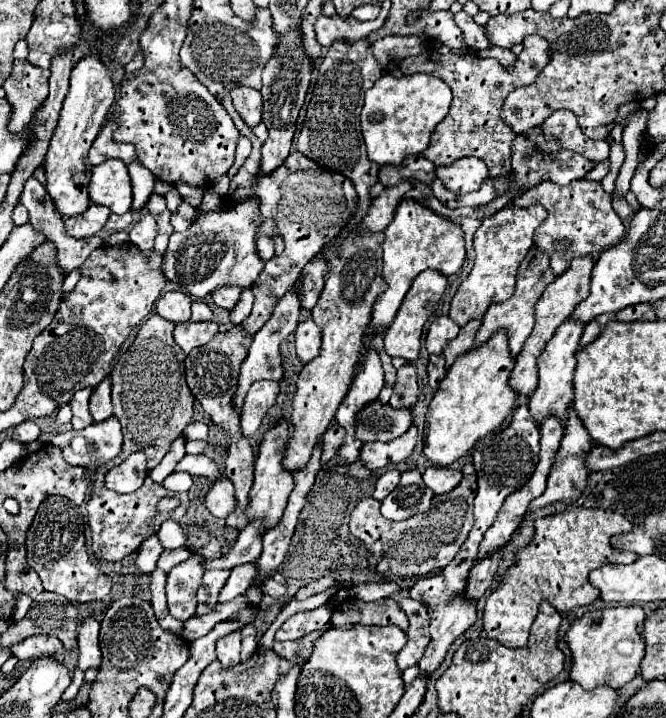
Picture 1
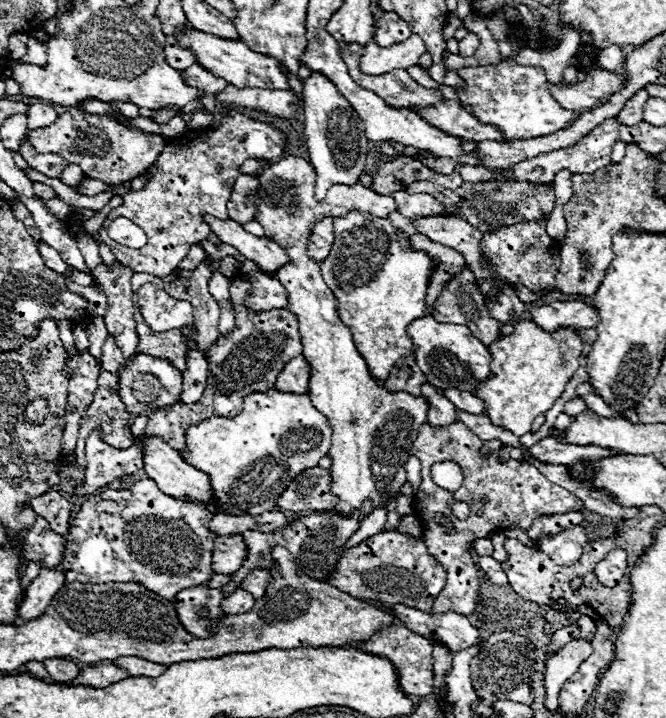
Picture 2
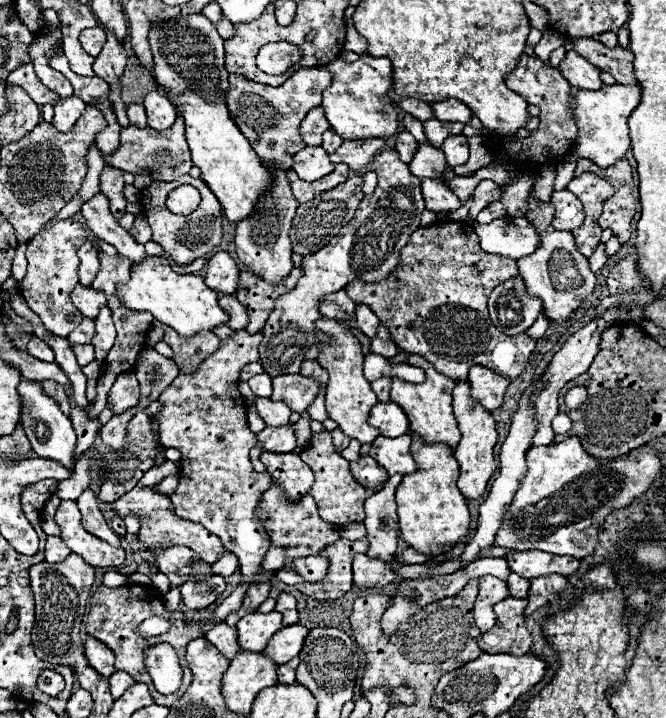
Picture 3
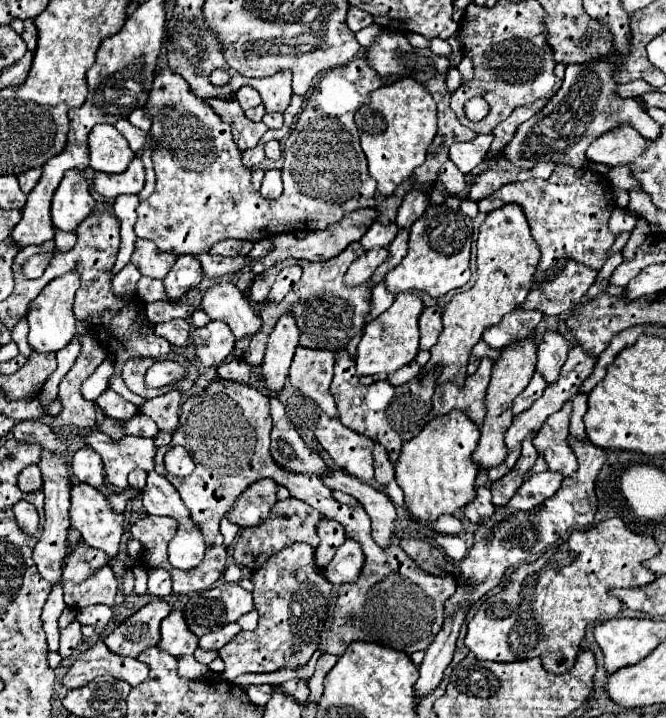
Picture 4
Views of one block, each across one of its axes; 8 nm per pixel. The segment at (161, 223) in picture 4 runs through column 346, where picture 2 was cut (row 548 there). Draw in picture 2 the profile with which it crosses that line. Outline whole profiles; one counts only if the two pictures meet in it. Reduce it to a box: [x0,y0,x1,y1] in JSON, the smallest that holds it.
[62,478,214,600]

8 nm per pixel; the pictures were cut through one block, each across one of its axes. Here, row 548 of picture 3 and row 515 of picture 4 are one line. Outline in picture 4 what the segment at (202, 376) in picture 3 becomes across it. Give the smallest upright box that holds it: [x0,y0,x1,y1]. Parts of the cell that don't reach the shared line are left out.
[228,480,278,528]

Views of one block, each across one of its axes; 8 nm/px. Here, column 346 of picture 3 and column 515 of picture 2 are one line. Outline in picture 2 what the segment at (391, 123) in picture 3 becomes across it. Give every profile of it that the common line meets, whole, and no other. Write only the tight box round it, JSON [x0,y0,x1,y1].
[456,62,576,140]

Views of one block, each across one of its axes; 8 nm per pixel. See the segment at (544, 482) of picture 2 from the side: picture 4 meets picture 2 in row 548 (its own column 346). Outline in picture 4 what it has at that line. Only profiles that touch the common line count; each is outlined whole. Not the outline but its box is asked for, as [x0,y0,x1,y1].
[316,414,374,480]

